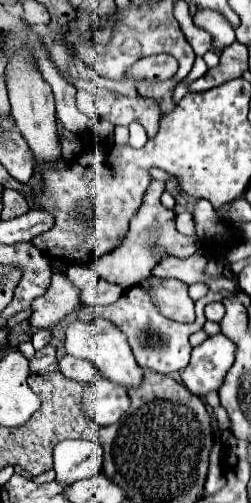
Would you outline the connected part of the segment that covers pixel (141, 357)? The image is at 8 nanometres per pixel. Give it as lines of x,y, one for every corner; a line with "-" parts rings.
134,286
130,290
126,290
114,304
110,306
102,306
102,308
88,308
88,306
82,306
78,310
78,318
88,322
92,316
96,318
104,318
104,320
110,320
122,334
128,336
128,344
134,352
134,358
138,362
138,366
142,368
150,368
154,372
160,372
160,374
172,374
172,372
180,372
188,366
190,362
190,342
188,342
188,336
202,330
204,322
206,322
206,316
204,316
204,306
210,304
210,302
216,302
216,300
224,300
222,294
216,294
216,292
208,292
204,298
200,298
196,302
196,320
192,324
182,324
182,322
172,322
168,318
164,318
156,308
154,304
150,302
150,296
146,290
142,290
140,286

